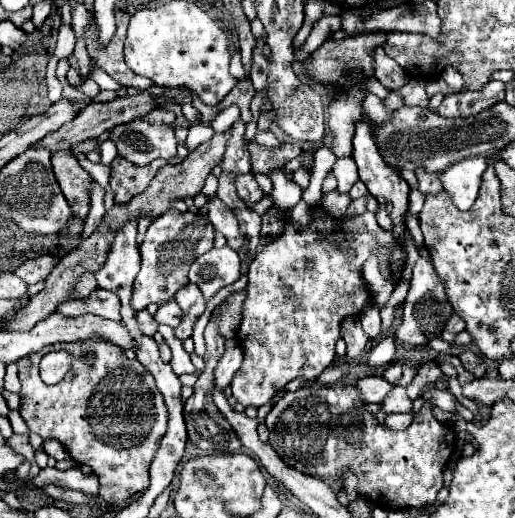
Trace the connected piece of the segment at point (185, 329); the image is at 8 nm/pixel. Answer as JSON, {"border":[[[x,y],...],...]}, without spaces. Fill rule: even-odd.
{"border":[[[188,284],[184,288],[180,288],[174,296],[174,300],[178,302],[178,306],[182,308],[182,322],[180,326],[175,328],[175,335],[180,340],[186,340],[192,336],[192,330],[194,330],[194,324],[198,322],[198,318],[204,314],[206,310],[206,300],[200,292],[200,288],[196,284]]]}

